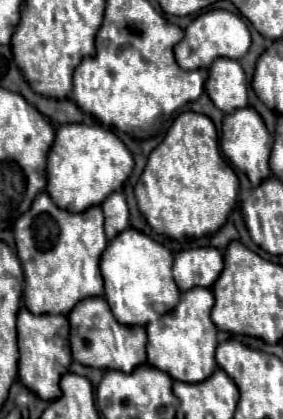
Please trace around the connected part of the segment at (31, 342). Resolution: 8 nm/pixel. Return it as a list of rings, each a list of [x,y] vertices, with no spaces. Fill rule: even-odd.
[[[22,308],[18,312],[18,350],[20,350],[20,364],[18,374],[20,382],[32,390],[42,400],[56,400],[60,396],[60,378],[68,372],[68,366],[72,362],[70,350],[66,346],[66,340],[58,336],[58,330],[66,326],[68,320],[62,314],[52,316],[36,316]]]

